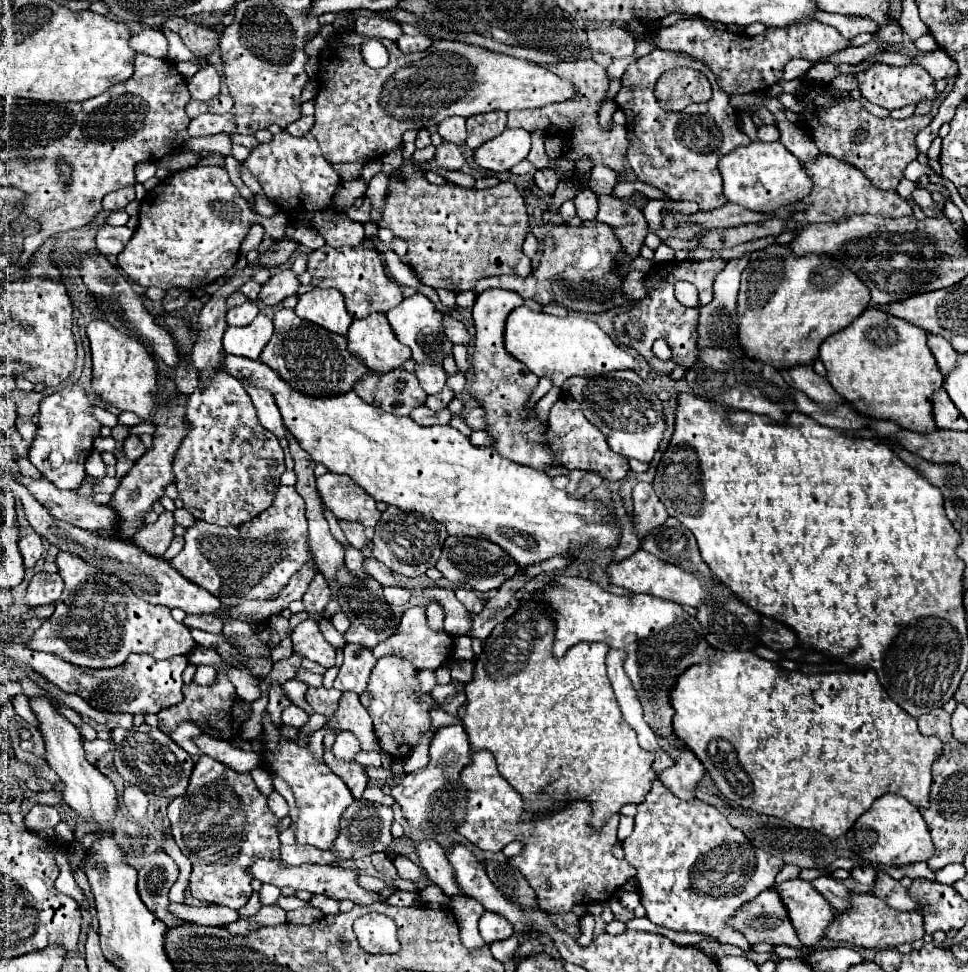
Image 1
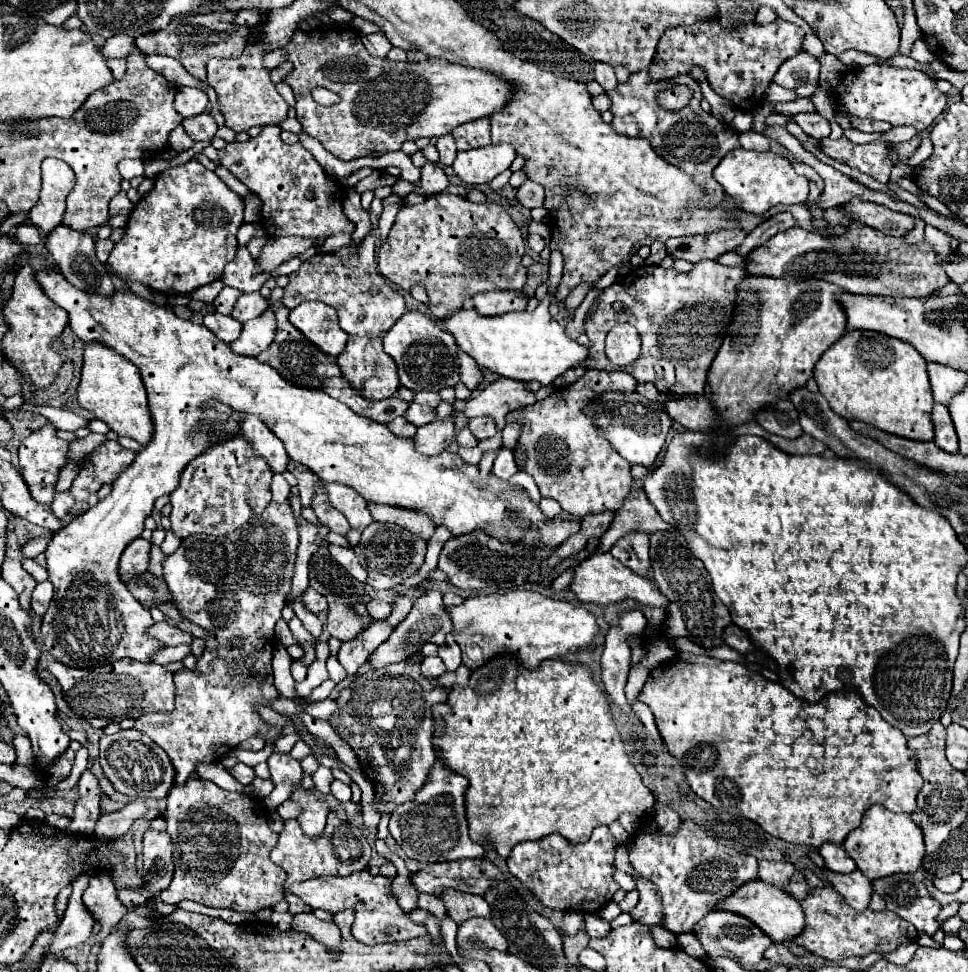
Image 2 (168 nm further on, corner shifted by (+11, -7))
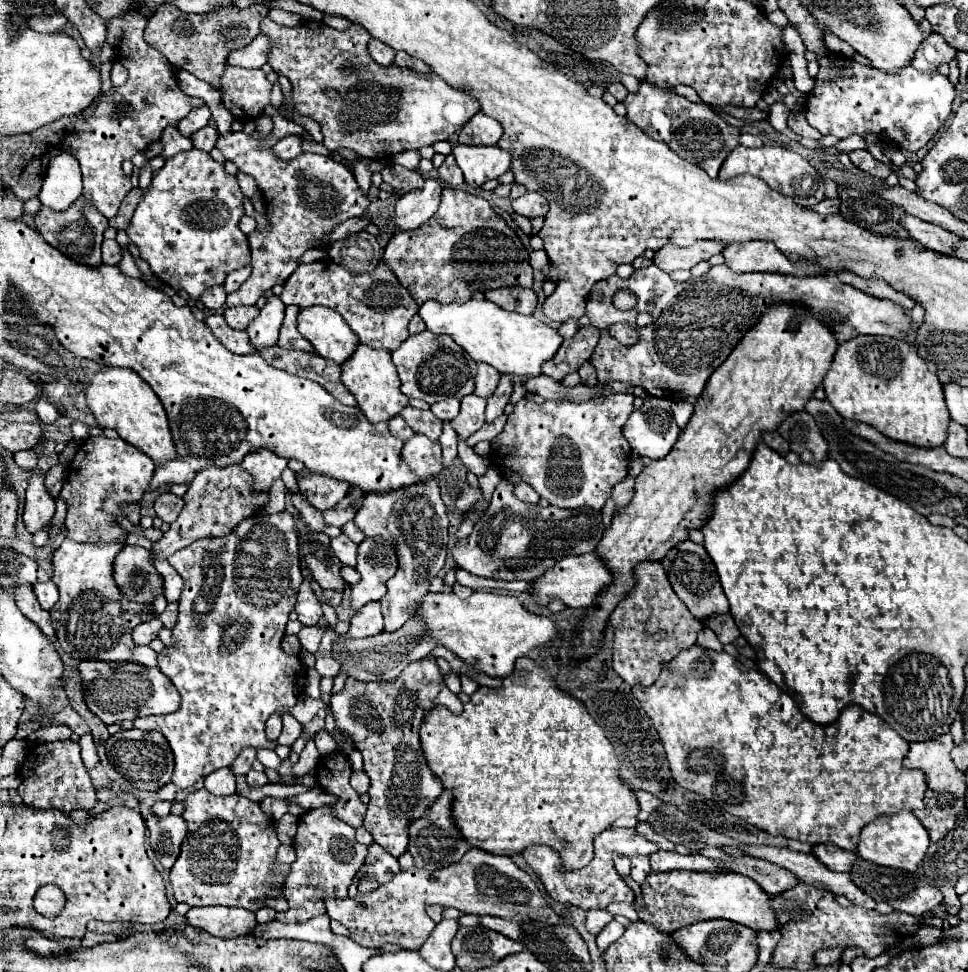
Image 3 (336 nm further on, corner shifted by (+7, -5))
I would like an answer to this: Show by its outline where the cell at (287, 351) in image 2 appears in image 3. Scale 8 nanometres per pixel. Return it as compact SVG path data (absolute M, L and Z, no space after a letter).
M287 306L285 310L285 320L283 320L283 326L281 326L281 334L279 334L279 346L281 348L299 348L299 350L305 350L305 352L313 352L313 346L311 342L307 342L299 330L297 330L297 314L301 310L297 306Z

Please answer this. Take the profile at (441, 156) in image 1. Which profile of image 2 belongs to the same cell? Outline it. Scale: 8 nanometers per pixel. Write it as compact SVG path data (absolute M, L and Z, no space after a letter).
M425 162L425 166L421 168L421 192L425 194L425 198L443 192L449 186L449 178L443 172L443 168L435 162Z

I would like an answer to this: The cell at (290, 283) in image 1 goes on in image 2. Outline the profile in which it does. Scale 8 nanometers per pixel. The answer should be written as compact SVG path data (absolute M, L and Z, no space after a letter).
M251 292L251 294L243 294L237 300L231 316L237 318L239 322L247 322L247 320L253 320L253 318L261 316L267 308L269 308L269 302L259 292Z

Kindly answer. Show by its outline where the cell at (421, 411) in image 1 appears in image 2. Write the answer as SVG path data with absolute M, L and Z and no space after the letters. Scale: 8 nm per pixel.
M405 416L395 418L395 420L393 420L393 422L389 422L387 426L389 426L389 428L393 430L393 434L397 434L397 436L413 438L413 436L415 436L415 432L417 432L417 426L413 426L411 422L407 422L407 418L405 418Z

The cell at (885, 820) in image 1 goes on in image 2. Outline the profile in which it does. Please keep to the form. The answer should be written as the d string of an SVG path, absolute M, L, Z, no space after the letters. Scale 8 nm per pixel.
M873 804L863 820L861 826L855 828L843 842L843 850L847 854L851 854L851 858L855 860L857 868L871 880L877 878L885 878L891 874L913 874L917 872L917 868L921 866L923 854L925 854L925 846L923 846L923 834L919 830L919 826L915 826L915 822L911 820L909 814L895 814L889 812L885 806L881 804Z

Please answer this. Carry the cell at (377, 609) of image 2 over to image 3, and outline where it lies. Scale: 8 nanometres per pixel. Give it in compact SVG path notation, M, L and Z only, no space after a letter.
M369 602L361 610L357 610L355 616L351 618L347 636L365 638L365 636L373 636L379 632L383 632L383 614L379 608L379 602Z

